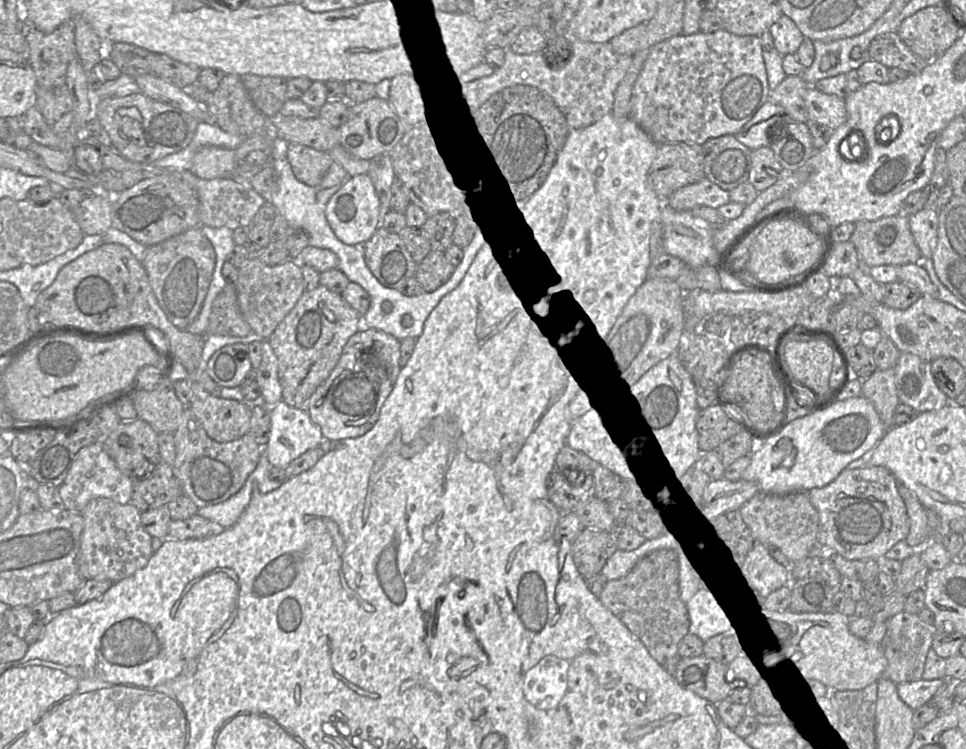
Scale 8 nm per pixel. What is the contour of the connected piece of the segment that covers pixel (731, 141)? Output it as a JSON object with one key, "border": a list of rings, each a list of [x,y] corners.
{"border":[[[734,135],[709,139],[702,145],[702,149],[704,174],[709,181],[726,191],[748,181],[752,150]]]}

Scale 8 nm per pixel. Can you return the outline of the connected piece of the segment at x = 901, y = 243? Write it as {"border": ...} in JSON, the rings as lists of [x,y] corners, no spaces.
{"border":[[[897,214],[877,220],[864,220],[855,223],[850,241],[856,248],[862,266],[865,268],[880,265],[901,266],[917,262],[922,254],[911,234],[909,216]]]}

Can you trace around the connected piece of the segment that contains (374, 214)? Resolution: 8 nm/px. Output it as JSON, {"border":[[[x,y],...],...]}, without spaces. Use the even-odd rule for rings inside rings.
{"border":[[[368,174],[348,177],[325,206],[327,221],[340,241],[363,246],[381,225],[381,204]]]}

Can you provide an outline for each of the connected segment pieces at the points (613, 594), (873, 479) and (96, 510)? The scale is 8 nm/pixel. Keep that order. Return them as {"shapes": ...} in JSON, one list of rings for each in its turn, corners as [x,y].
{"shapes":[[[[671,549],[654,550],[642,557],[625,576],[607,581],[599,596],[603,605],[642,641],[650,655],[662,666],[674,656],[679,656],[679,644],[689,633],[689,613],[680,595],[681,571],[682,556],[677,552]]],[[[886,467],[844,469],[831,483],[811,489],[807,495],[819,515],[818,544],[845,559],[881,561],[895,544],[906,540],[910,531],[899,482]]],[[[98,497],[92,499],[81,514],[84,528],[76,563],[83,579],[118,582],[147,565],[153,554],[153,537],[143,528],[141,512],[134,504],[120,504],[109,498]]]]}

